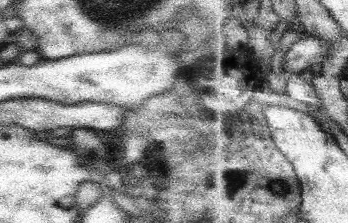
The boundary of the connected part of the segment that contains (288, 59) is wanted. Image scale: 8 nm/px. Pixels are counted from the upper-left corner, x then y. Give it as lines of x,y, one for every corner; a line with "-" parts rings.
303,35
284,54
282,63
282,75
285,78
298,74
314,64
322,64
329,56
329,42
322,37
310,37

